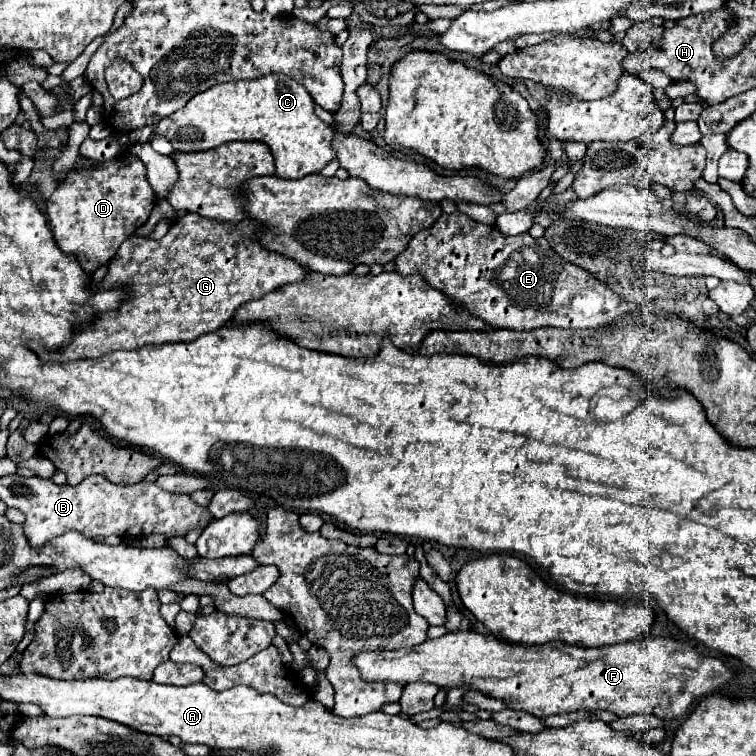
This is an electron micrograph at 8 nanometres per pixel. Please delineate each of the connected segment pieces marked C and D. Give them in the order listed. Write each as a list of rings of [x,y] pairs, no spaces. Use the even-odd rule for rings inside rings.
[[[267,74],[257,80],[237,80],[237,82],[225,82],[225,84],[211,86],[211,90],[205,90],[193,96],[173,116],[163,118],[155,126],[155,134],[167,136],[167,140],[179,152],[209,150],[223,142],[233,142],[233,140],[263,142],[271,148],[275,156],[275,176],[291,178],[291,180],[303,178],[307,174],[315,174],[323,170],[335,158],[333,130],[315,116],[315,102],[311,100],[311,94],[299,82],[295,82],[293,78],[285,74]]]
[[[121,154],[93,170],[69,174],[69,178],[55,188],[47,200],[49,228],[57,246],[65,254],[73,254],[87,274],[93,274],[97,268],[109,264],[121,242],[133,236],[135,230],[147,222],[155,200],[143,162],[129,154]]]

